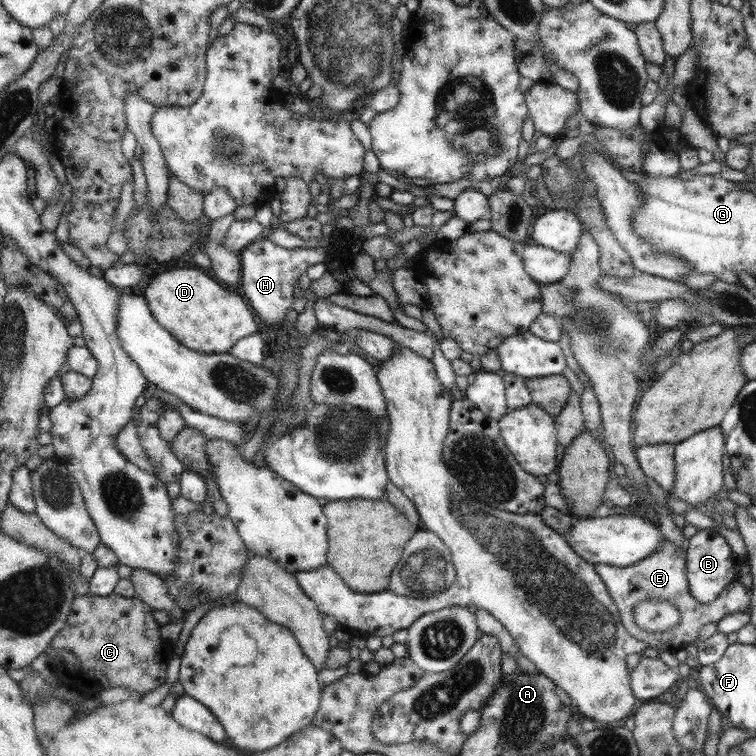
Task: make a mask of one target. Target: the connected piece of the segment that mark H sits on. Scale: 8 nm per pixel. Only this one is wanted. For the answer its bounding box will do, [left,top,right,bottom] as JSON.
[239,238,326,331]

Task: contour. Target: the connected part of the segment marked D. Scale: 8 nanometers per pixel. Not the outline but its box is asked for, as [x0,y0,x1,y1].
[143,268,255,354]

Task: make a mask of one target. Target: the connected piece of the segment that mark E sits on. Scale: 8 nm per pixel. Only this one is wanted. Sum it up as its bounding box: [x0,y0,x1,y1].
[595,541,751,652]

